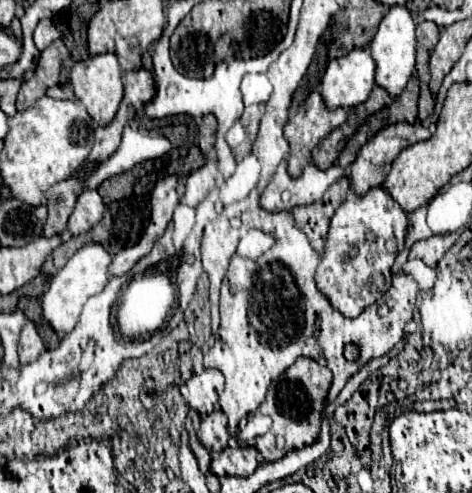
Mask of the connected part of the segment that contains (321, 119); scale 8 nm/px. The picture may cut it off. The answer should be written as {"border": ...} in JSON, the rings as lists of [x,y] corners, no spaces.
{"border":[[[310,93],[306,101],[298,107],[296,115],[284,125],[284,135],[290,141],[288,173],[298,177],[304,165],[310,161],[312,149],[330,131],[346,121],[346,111],[342,107],[328,111],[320,93]]]}

